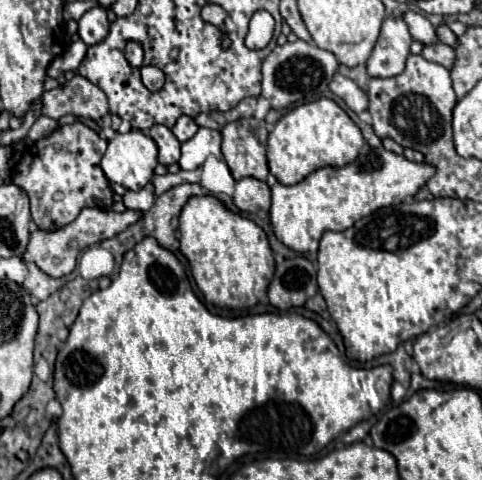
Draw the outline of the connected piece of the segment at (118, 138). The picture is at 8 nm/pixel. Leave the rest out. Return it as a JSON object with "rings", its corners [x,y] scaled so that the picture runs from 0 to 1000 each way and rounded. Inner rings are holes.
{"rings":[[[282,267],[261,275],[261,279],[241,279],[224,296],[224,308],[212,325],[212,354],[216,354],[220,371],[228,379],[253,383],[266,396],[299,392],[311,379],[311,371],[320,367],[324,346],[328,346],[328,304],[324,304],[324,296]]]}

